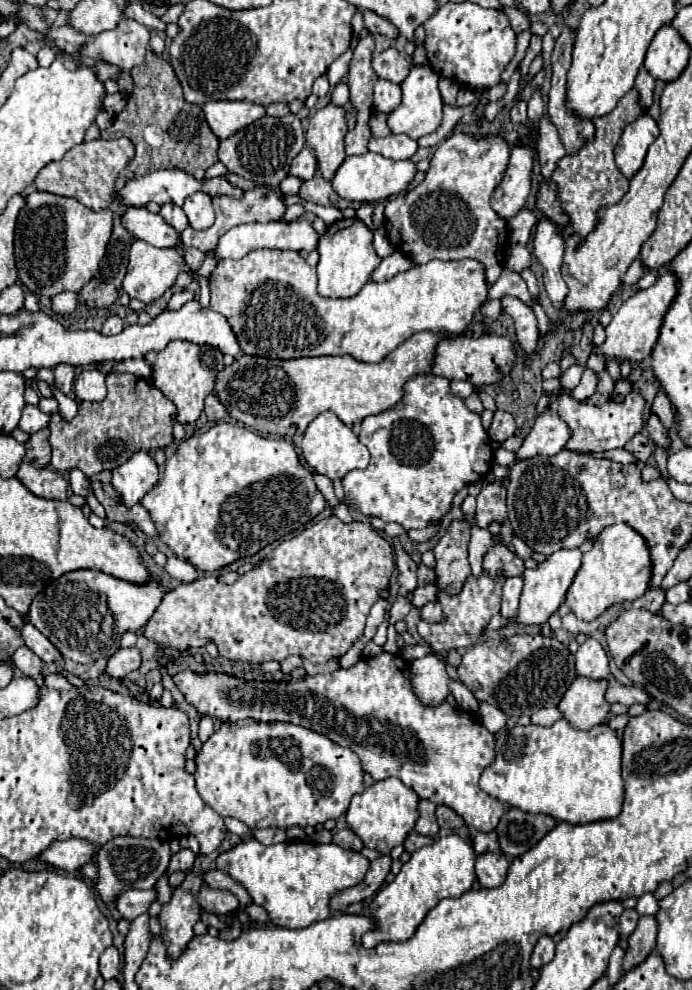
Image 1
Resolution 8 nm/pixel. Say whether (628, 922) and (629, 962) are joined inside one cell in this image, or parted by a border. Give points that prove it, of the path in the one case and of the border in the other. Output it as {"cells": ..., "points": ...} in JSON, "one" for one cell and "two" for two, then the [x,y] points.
{"cells":"two","points":[[625,951],[628,951],[630,936],[636,931],[639,919],[641,917]]}

